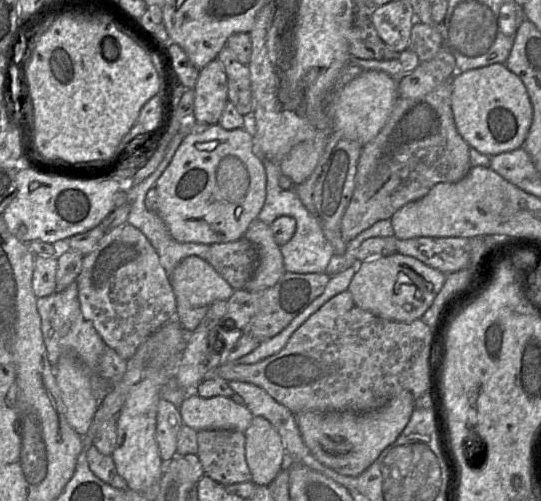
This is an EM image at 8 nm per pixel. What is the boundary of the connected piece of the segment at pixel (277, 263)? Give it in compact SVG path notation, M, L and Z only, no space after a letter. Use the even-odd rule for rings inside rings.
M256 219L243 238L249 240L258 253L257 268L244 289L249 292L259 292L274 286L286 270L280 246L274 239L271 226Z

